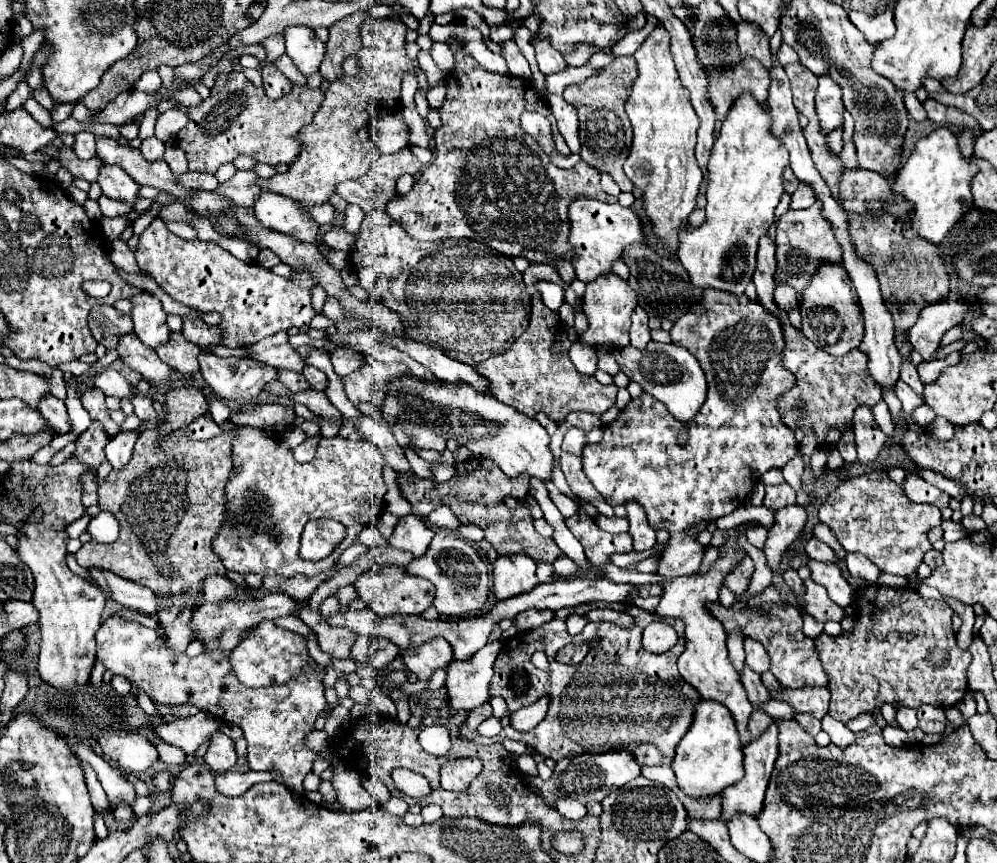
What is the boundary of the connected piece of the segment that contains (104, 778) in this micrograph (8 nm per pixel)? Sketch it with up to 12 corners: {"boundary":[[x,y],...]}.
{"boundary":[[78,745],[82,761],[96,769],[114,805],[134,805],[134,787],[120,769],[106,763],[90,747]]}

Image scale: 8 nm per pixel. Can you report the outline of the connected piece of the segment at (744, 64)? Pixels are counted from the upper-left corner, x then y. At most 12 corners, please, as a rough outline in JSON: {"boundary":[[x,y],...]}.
{"boundary":[[746,57],[736,69],[708,71],[708,101],[716,117],[752,93],[766,103],[770,75]]}

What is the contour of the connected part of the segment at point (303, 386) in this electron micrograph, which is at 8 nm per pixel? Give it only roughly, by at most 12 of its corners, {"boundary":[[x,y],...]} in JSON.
{"boundary":[[278,369],[280,379],[292,393],[306,391],[302,373]]}

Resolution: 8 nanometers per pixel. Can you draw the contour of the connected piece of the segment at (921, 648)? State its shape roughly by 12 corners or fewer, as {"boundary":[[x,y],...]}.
{"boundary":[[866,587],[818,635],[830,715],[956,705],[970,653],[952,607]]}

